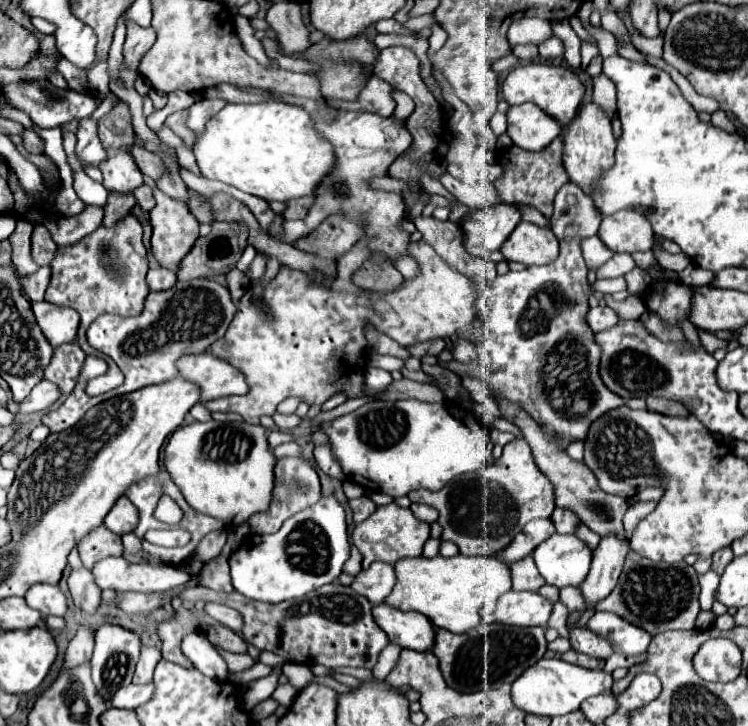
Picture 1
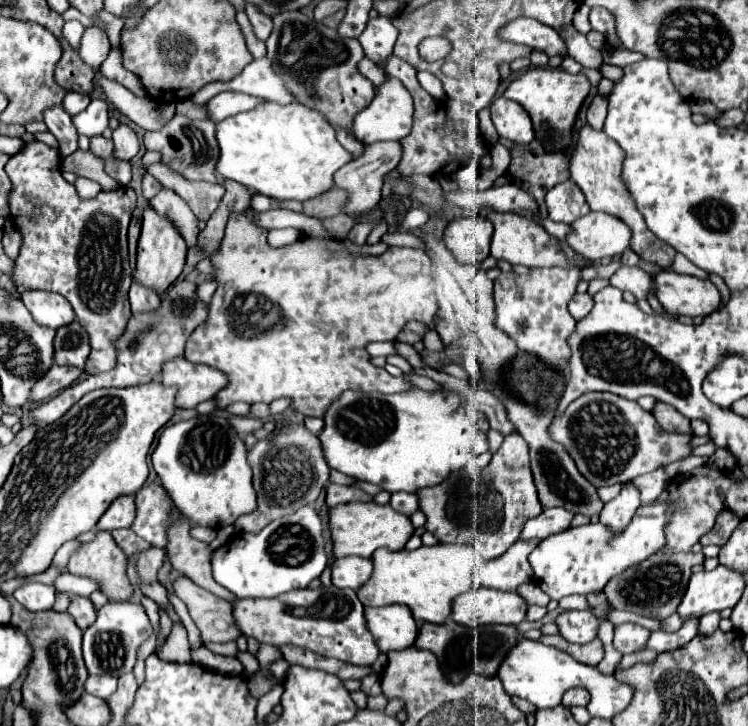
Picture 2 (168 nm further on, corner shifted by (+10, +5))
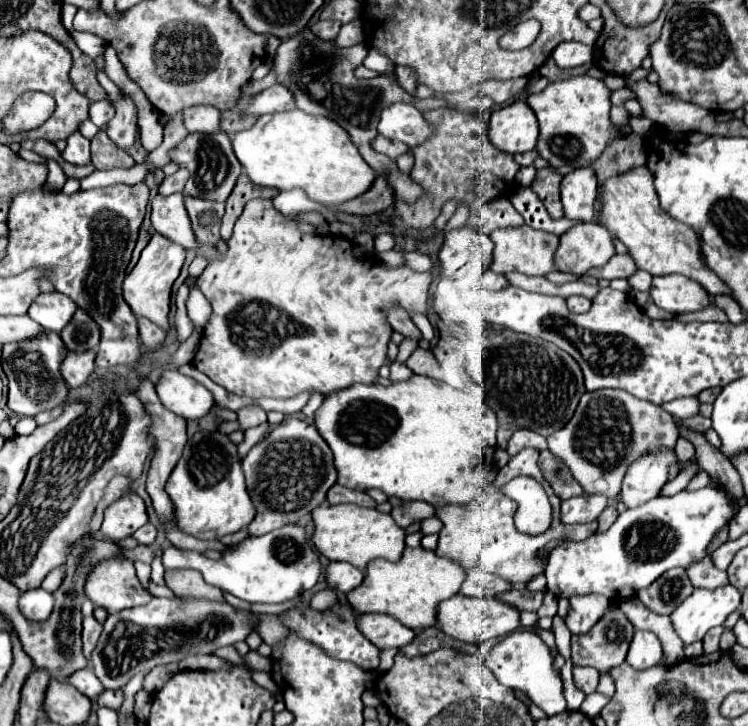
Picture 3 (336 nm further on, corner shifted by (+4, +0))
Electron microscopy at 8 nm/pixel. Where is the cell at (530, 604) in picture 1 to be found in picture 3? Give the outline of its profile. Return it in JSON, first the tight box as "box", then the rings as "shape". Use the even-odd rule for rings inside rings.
{"box":[437,595,521,643],"shape":[[[453,595],[451,599],[443,601],[439,605],[437,611],[437,627],[459,639],[465,643],[483,643],[487,639],[493,637],[503,637],[507,633],[513,633],[515,629],[521,627],[519,621],[519,609],[515,609],[513,605],[497,599],[497,597],[489,597],[489,599],[477,599],[477,597],[465,597],[465,595]]]}

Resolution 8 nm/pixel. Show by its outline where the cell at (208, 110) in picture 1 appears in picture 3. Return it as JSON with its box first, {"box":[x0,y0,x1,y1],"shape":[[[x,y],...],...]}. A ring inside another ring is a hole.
{"box":[243,85,295,115],"shape":[[[273,85],[269,89],[265,89],[263,93],[255,95],[251,99],[251,103],[243,109],[245,115],[265,115],[265,113],[275,113],[275,111],[287,111],[287,109],[295,109],[295,99],[293,95],[283,87],[283,85]]]}

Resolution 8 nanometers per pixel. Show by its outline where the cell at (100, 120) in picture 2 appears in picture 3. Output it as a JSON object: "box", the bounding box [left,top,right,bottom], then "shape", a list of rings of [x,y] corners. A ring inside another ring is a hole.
{"box":[89,99,115,127],"shape":[[[105,99],[105,101],[91,103],[91,107],[89,107],[89,119],[91,119],[97,127],[101,127],[101,125],[107,123],[107,115],[115,115],[115,107],[113,107],[111,101]]]}

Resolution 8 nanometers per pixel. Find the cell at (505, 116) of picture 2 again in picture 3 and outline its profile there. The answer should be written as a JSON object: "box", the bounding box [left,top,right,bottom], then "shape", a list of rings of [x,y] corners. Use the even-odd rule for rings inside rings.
{"box":[489,99,537,153],"shape":[[[517,99],[507,107],[499,107],[491,113],[489,137],[491,141],[507,153],[533,151],[537,143],[537,121],[531,107]]]}

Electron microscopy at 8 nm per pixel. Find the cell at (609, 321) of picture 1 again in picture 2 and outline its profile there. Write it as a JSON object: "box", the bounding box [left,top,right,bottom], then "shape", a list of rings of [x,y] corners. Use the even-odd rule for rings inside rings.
{"box":[569,292,593,320],"shape":[[[575,292],[575,296],[571,298],[569,302],[569,312],[575,320],[581,320],[583,316],[587,316],[587,312],[593,308],[593,298],[585,292],[585,294],[579,294]]]}

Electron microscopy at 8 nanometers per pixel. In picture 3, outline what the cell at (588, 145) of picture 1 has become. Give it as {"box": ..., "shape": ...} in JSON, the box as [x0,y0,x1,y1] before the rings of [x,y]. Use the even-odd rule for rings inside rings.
{"box":[599,167,731,295],"shape":[[[633,167],[625,173],[609,177],[599,185],[599,189],[599,223],[629,249],[629,255],[635,259],[639,269],[649,271],[651,275],[685,275],[697,281],[709,295],[731,293],[727,285],[701,263],[699,239],[695,231],[689,225],[671,219],[659,207],[659,199],[653,187],[653,175],[647,167]]]}

